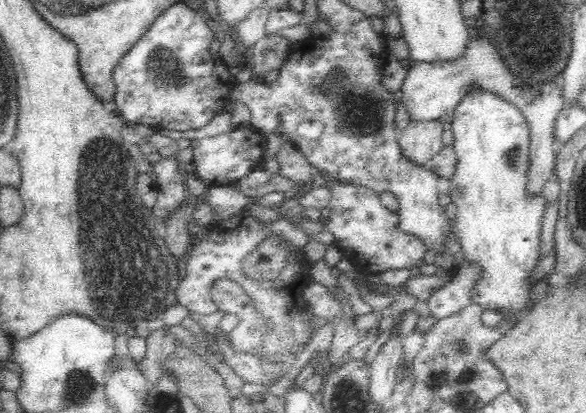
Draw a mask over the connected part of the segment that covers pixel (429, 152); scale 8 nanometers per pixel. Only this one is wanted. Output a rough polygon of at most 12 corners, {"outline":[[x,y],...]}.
{"outline":[[440,120],[401,125],[404,155],[429,165],[444,147]]}

